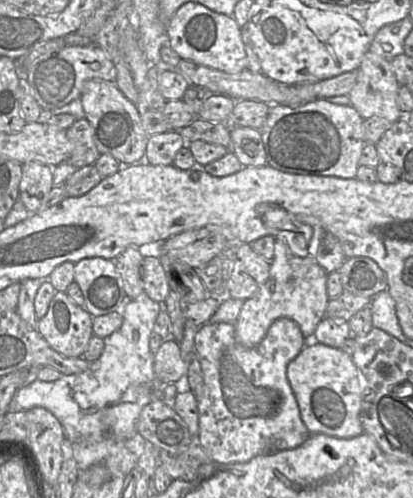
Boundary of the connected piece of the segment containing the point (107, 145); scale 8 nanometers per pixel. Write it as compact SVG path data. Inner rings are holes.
M91 79L84 83L80 100L85 118L93 129L93 141L100 154L113 156L122 166L142 163L148 136L135 104L128 100L115 82Z

